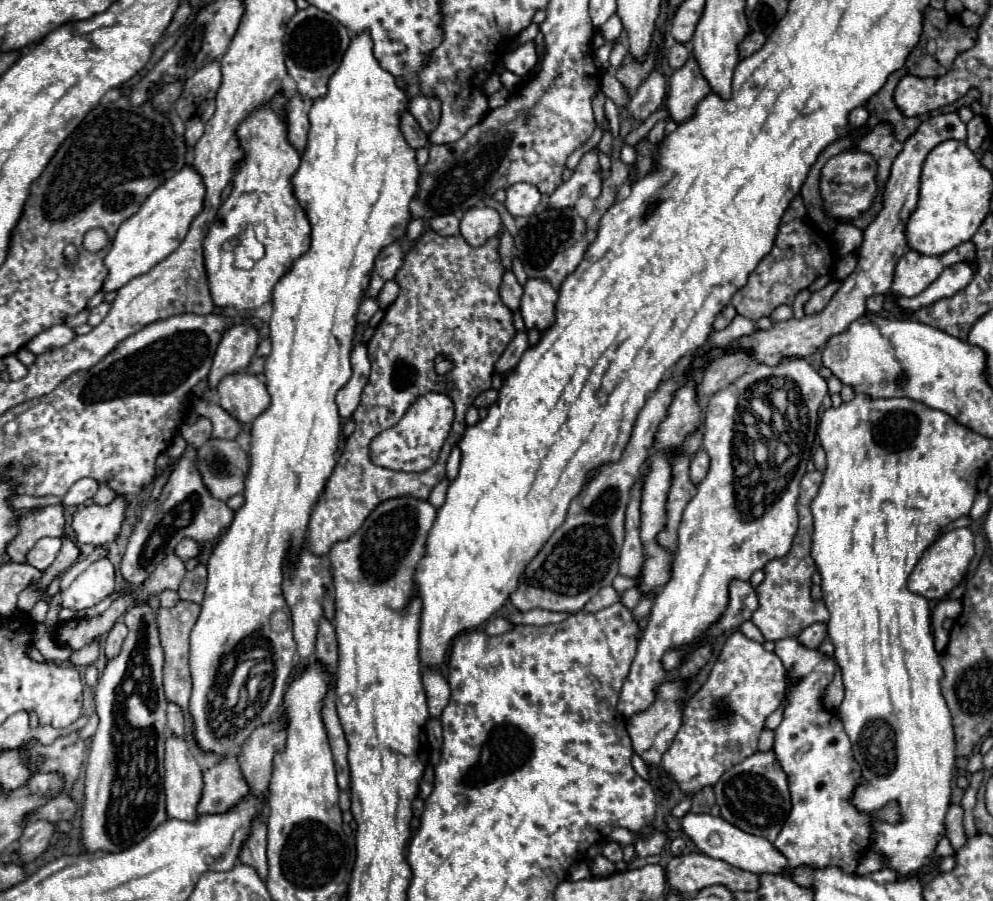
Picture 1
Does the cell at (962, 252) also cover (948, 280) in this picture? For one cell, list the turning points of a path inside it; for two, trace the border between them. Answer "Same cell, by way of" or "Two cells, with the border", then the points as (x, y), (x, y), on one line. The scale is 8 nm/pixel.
Two cells, with the border (895, 301), (901, 297), (911, 298), (921, 294), (948, 266), (963, 261), (973, 264)

